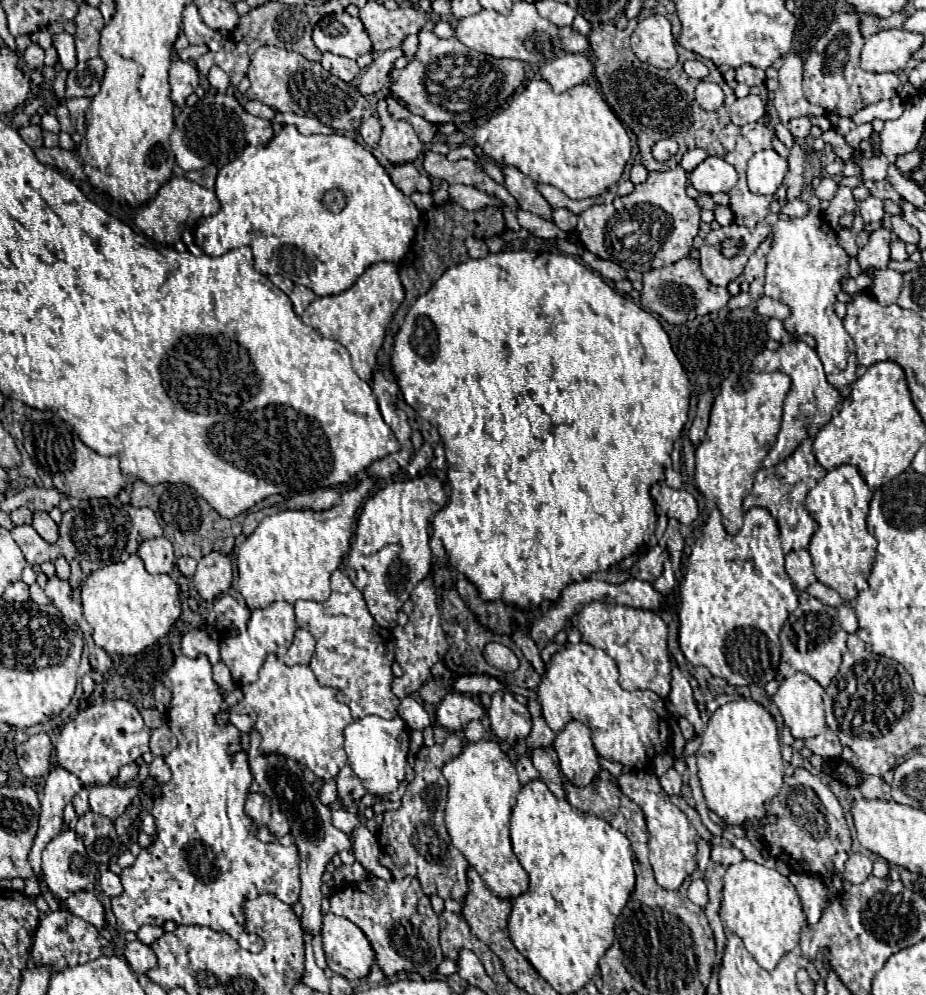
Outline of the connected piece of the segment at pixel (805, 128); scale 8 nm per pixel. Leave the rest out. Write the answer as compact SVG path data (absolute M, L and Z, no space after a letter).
M798 117L798 119L788 121L786 127L790 129L790 133L794 135L796 139L804 139L804 137L808 137L808 133L810 133L810 119L808 119L808 117Z

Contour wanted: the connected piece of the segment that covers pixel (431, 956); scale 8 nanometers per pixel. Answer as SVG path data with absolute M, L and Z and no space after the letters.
M370 875L360 883L334 891L330 895L330 911L362 929L376 953L376 965L384 975L396 975L398 971L432 975L444 957L438 943L438 917L416 877L384 881Z

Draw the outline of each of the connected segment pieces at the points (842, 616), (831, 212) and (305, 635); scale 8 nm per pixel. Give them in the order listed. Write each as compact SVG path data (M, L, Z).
M842 605L838 609L838 619L840 619L840 625L848 631L848 633L856 633L858 629L858 621L856 621L856 613L850 605Z
M838 185L838 191L836 191L834 199L830 201L830 207L824 211L828 223L832 225L832 229L838 231L838 219L842 215L854 213L854 211L856 211L856 201L854 201L852 189L850 187L844 187L844 185Z
M296 629L294 641L286 653L284 663L286 665L298 665L298 663L310 663L312 653L314 653L316 641L312 637L312 633L308 633L306 629Z

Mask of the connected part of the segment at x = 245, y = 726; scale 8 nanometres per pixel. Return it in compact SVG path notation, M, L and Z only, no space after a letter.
M232 713L230 717L230 723L236 725L240 731L244 733L250 733L254 729L254 723L256 723L256 715L240 715L240 713Z

